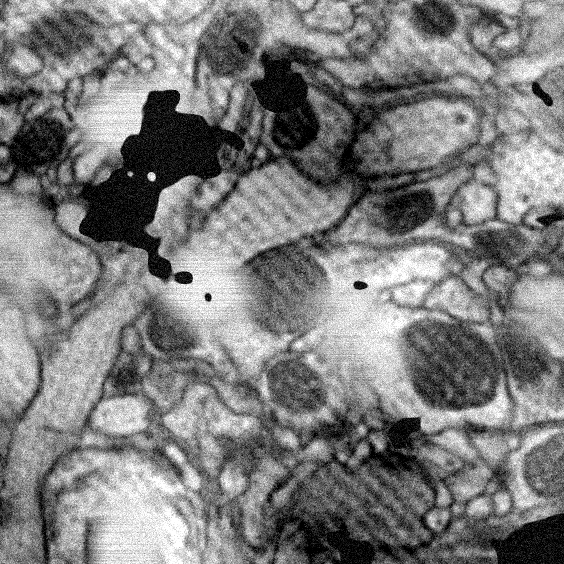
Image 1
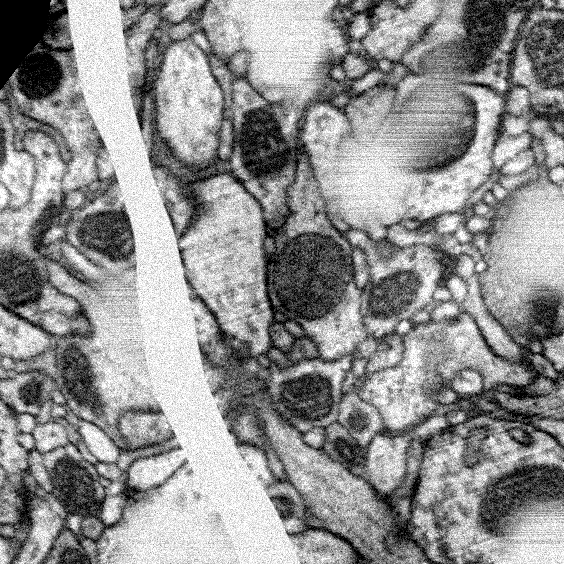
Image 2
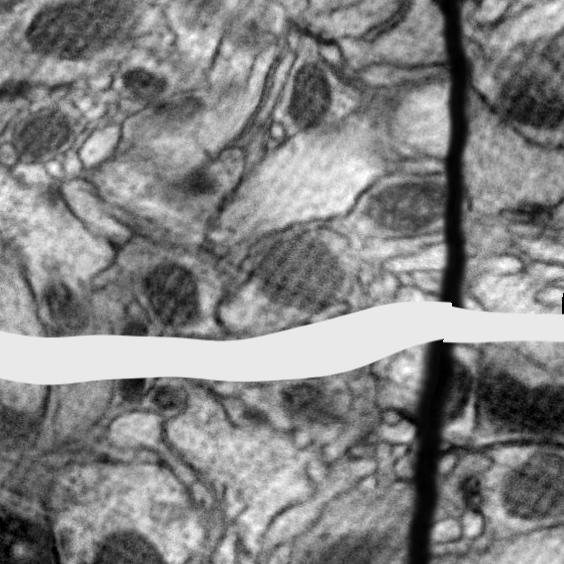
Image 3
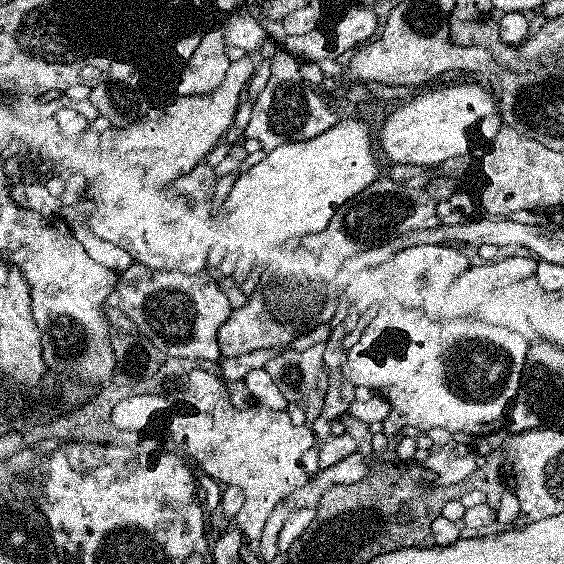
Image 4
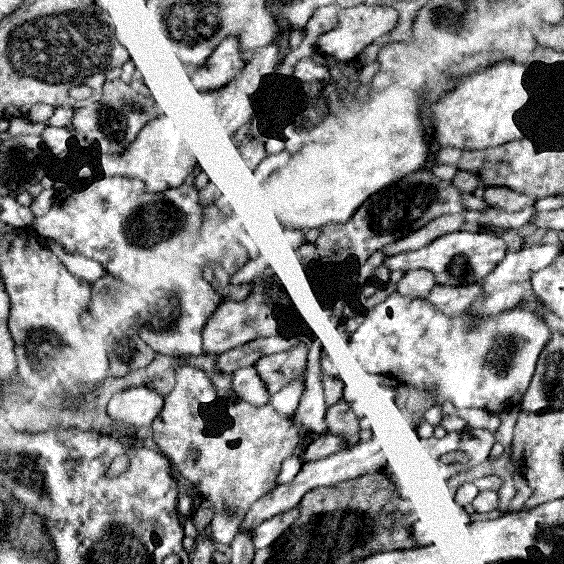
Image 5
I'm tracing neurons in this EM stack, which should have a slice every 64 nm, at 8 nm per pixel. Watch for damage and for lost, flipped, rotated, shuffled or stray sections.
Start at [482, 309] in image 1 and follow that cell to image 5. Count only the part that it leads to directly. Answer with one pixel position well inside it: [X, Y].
[453, 300]

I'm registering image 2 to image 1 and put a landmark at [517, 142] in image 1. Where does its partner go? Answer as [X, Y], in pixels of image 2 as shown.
[215, 16]

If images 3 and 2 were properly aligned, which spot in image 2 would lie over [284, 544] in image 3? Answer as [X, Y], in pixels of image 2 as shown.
[521, 352]

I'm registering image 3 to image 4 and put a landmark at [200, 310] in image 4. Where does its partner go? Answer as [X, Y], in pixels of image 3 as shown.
[200, 285]

